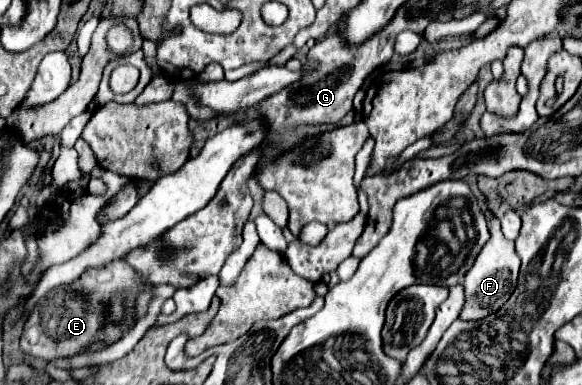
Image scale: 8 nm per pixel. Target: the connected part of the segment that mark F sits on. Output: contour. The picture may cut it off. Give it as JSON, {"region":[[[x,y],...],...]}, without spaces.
{"region":[[[497,217],[489,219],[489,233],[491,233],[491,239],[485,243],[473,267],[465,275],[465,305],[459,315],[459,319],[463,321],[479,321],[485,315],[495,313],[511,297],[517,285],[517,273],[519,273],[521,259],[513,251],[513,241],[505,239],[505,235],[501,233],[501,225]]]}

